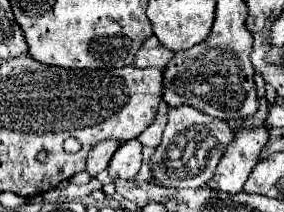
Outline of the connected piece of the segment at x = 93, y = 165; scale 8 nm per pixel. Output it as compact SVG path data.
M99 142L87 156L87 172L91 176L97 176L99 172L103 172L109 166L109 160L117 150L117 146L119 142Z

